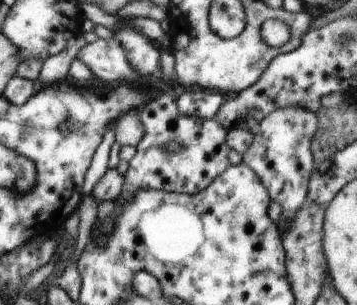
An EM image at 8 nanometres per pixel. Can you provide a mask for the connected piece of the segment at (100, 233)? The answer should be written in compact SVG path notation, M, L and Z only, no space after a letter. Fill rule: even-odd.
M162 93L150 101L146 101L140 111L138 111L144 135L136 145L136 153L134 157L128 161L128 171L124 175L124 183L122 183L122 193L118 199L114 199L112 203L118 205L118 209L98 221L92 227L90 233L90 243L92 247L104 247L106 239L114 233L114 225L116 225L116 215L132 201L132 197L138 191L146 191L146 189L154 189L154 191L166 191L166 193L182 193L182 195L196 195L198 191L206 189L218 175L222 175L228 167L234 167L238 163L242 163L242 155L238 155L234 149L230 149L224 139L226 139L226 129L216 121L196 121L192 117L184 117L178 113L178 105L172 99L172 95ZM168 141L180 141L182 149L176 153L166 153L164 151L164 143Z

